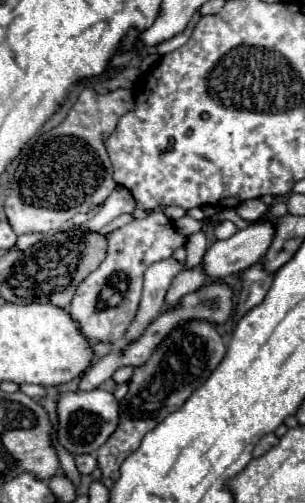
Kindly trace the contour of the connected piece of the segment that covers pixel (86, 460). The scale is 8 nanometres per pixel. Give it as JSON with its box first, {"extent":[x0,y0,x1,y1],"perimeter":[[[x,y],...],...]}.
{"extent":[74,454,96,474],"perimeter":[[[80,454],[80,456],[74,456],[76,460],[76,468],[80,474],[92,474],[94,468],[96,468],[96,458],[90,456],[90,454]]]}

